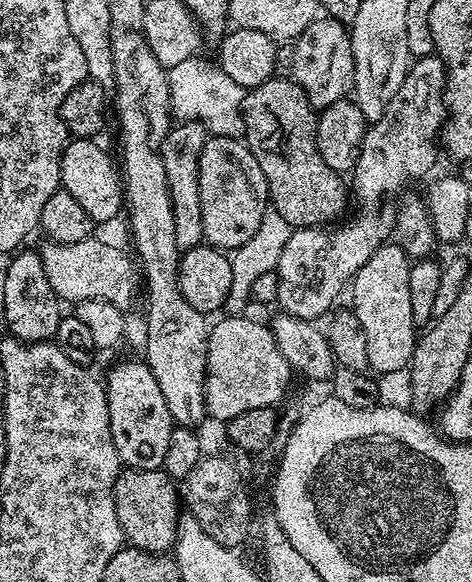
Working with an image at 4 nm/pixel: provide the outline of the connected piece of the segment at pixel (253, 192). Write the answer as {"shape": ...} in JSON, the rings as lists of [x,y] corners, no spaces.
{"shape":[[[208,136],[205,147],[199,156],[199,186],[201,187],[201,223],[203,241],[224,251],[240,249],[261,227],[261,215],[269,208],[267,180],[257,163],[257,159],[242,140],[234,137]]]}

